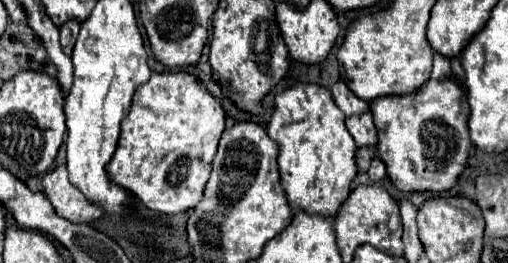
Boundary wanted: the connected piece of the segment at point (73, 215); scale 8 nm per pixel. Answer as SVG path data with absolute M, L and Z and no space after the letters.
M64 164L58 166L56 170L48 172L42 178L42 186L44 186L46 198L54 206L56 214L60 214L62 218L66 218L74 224L90 224L102 216L102 210L98 206L90 204L84 198L84 194L76 186L70 184Z

